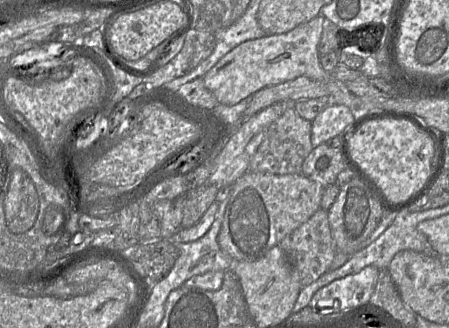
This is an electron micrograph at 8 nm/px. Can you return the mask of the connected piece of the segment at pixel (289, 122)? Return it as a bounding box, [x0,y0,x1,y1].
[249,107,313,175]

